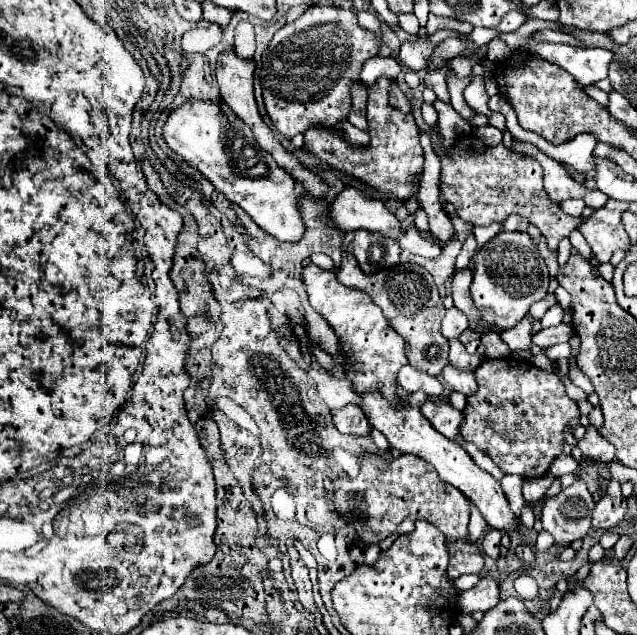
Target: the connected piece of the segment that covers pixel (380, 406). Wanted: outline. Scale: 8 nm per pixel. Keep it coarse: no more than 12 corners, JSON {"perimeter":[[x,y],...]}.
{"perimeter":[[425,392],[361,408],[391,450],[429,462],[491,528],[519,532],[501,484],[419,412]]}

